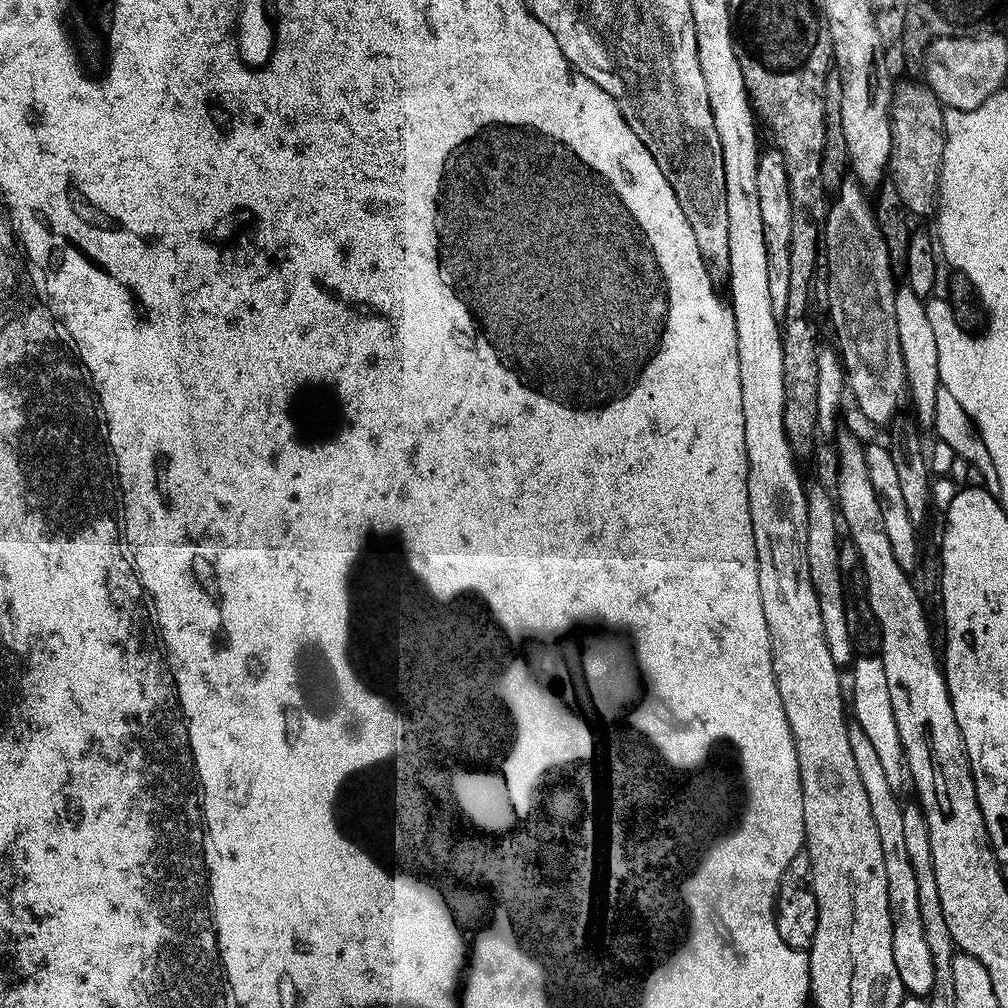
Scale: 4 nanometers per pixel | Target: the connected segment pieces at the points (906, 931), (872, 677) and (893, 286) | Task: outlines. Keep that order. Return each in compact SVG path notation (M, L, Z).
M886 854L886 856L888 856L887 904L890 906L894 966L897 967L898 976L902 979L906 990L928 990L934 982L934 962L922 928L921 910L918 907L918 882L915 881L909 856L904 854Z
M859 655L852 664L852 692L850 688L850 710L853 721L860 726L874 754L875 760L880 761L887 774L888 785L899 791L906 784L903 762L903 748L898 738L897 723L894 720L894 710L890 703L890 690L887 689L886 670L878 656Z
M844 178L834 192L834 197L829 203L827 216L824 217L824 239L822 241L822 260L826 265L828 263L828 316L832 319L832 328L836 331L835 347L838 349L839 357L843 361L843 369L846 373L846 382L850 387L850 392L853 397L861 395L873 395L884 393L897 402L905 399L908 392L908 379L906 378L906 366L902 358L902 346L900 345L900 335L898 334L898 326L896 325L896 290L898 287L897 281L892 281L894 271L891 268L891 261L888 258L886 242L883 240L883 234L879 230L879 226L875 219L873 205L870 200L867 200L866 192L861 187L859 181L855 178Z

